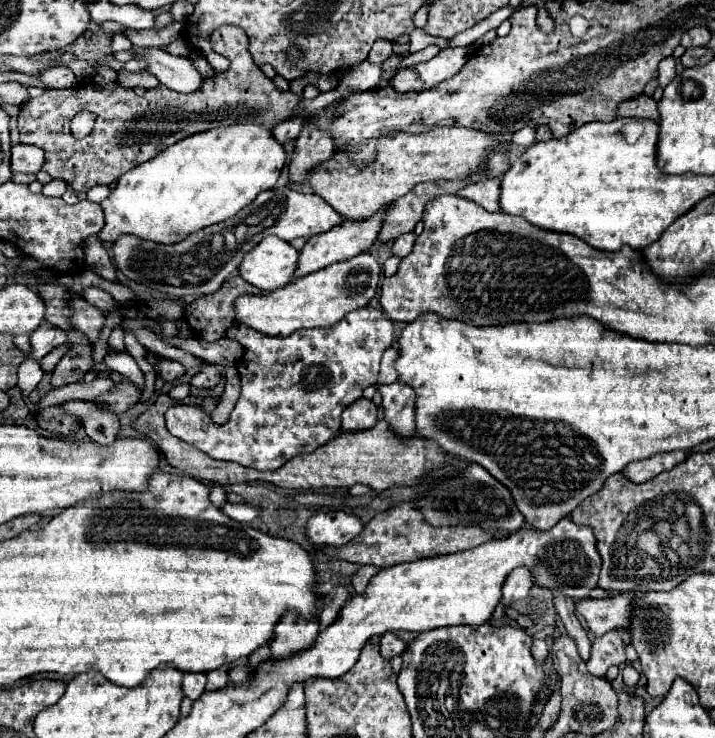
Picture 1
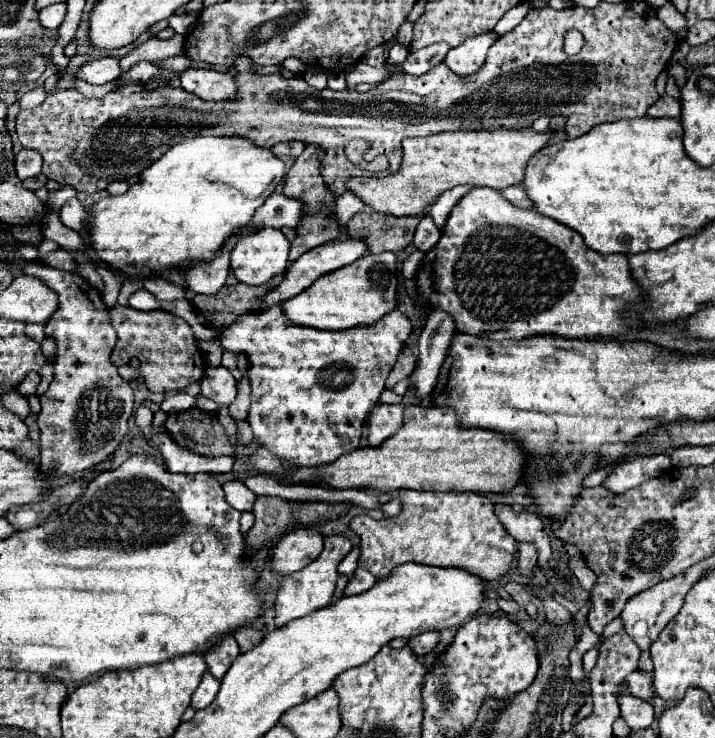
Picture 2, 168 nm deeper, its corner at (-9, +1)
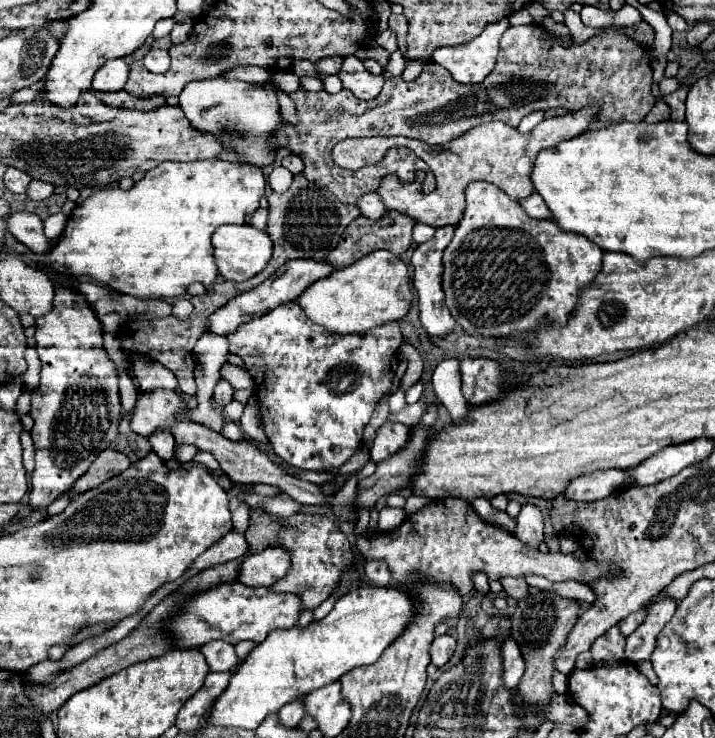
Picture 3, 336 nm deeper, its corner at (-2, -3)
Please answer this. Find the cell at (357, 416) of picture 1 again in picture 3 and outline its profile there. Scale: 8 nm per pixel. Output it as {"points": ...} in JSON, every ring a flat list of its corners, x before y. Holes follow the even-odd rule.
{"points":[[384,422,378,432,376,432,376,438,370,446,370,458,374,462,380,462,384,458,388,458,390,454,398,452,404,442,408,440,408,426,400,424,400,422]]}

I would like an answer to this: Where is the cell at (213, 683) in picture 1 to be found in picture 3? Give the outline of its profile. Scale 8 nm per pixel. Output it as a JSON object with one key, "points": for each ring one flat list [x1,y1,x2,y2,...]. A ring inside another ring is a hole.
{"points":[[222,640,208,642,206,646,200,646,198,650,204,654,210,672,228,672,240,662,234,652,234,646]]}

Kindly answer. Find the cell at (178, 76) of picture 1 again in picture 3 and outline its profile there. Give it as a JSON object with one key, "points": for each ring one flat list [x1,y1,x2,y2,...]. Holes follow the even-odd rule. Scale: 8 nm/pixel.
{"points":[[208,78,202,82,188,82,180,94,180,106,192,126,206,132,220,132,222,140,230,150,238,152,244,162,264,168,274,160,276,150,266,144,266,136,280,124,280,106,272,88,240,80]]}

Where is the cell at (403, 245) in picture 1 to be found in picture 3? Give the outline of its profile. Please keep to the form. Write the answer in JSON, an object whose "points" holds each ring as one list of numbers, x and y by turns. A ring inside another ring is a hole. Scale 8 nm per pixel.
{"points":[[416,224,414,226,414,242,416,244,426,242,426,240,430,240,434,236,434,232,436,232,436,228,432,228,428,224]]}

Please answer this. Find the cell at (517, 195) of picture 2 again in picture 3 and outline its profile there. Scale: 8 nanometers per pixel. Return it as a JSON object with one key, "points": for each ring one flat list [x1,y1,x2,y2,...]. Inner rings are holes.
{"points":[[536,192,530,194,528,198,518,200,518,204,524,208,524,212,526,212,530,218,550,218,550,212,548,212,544,200,542,200]]}

